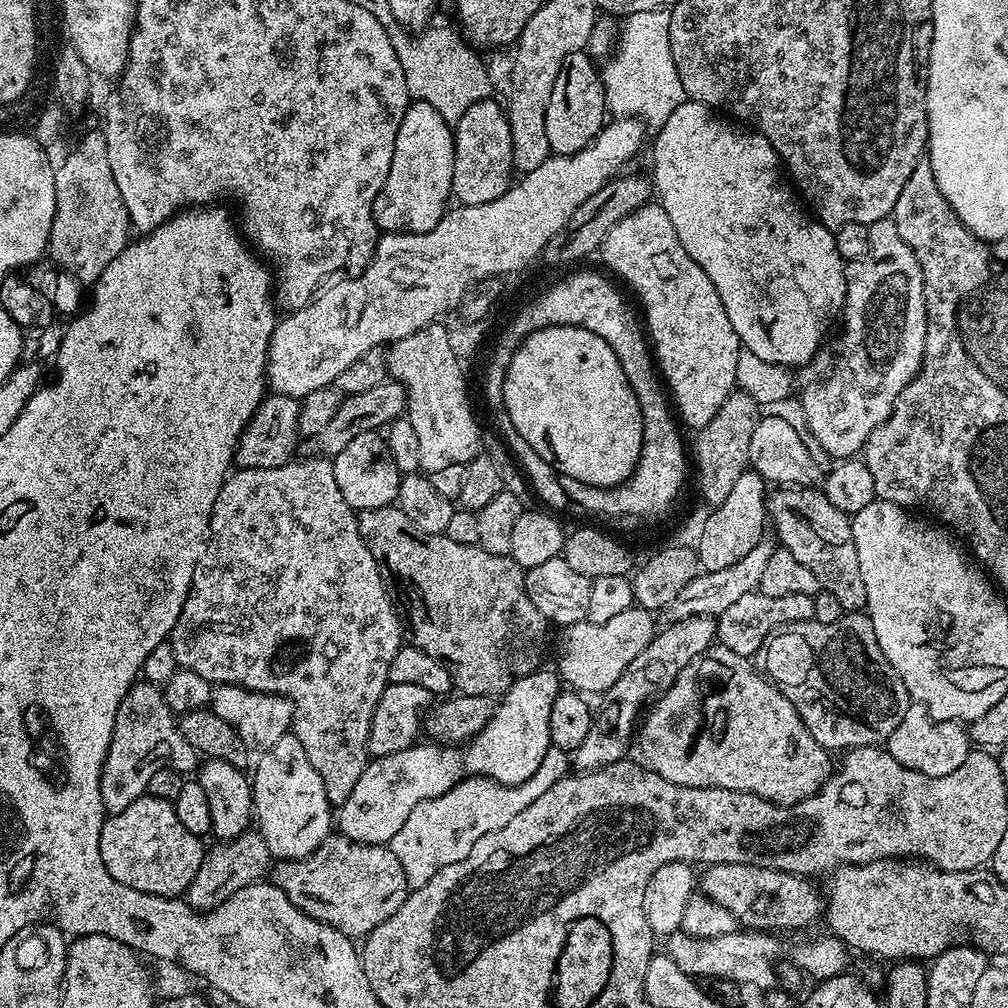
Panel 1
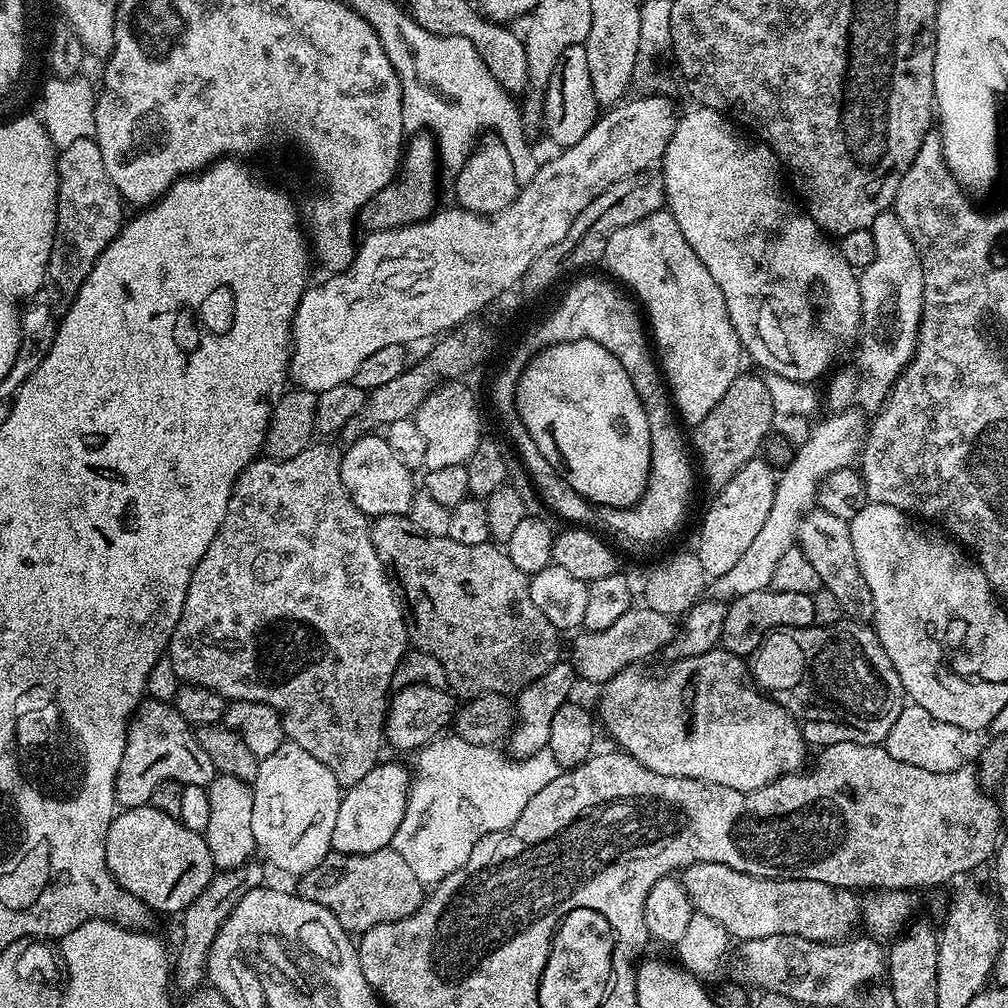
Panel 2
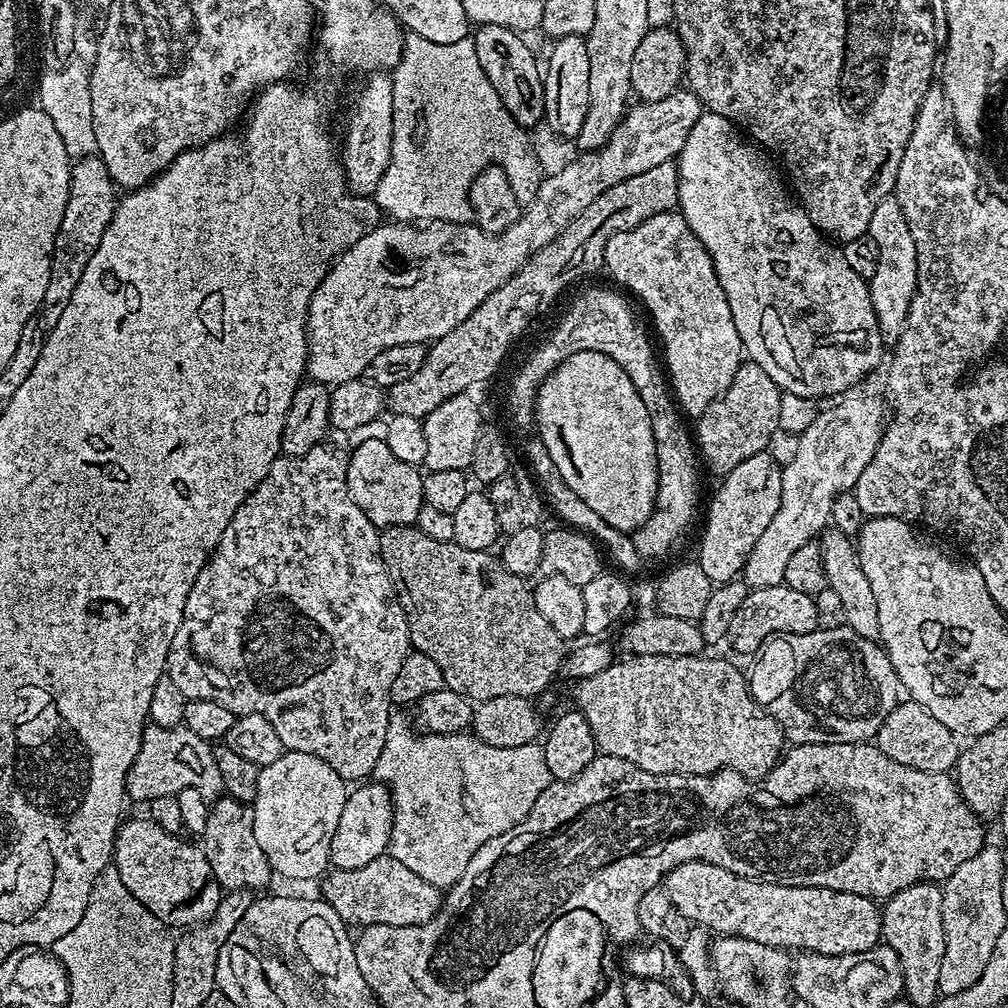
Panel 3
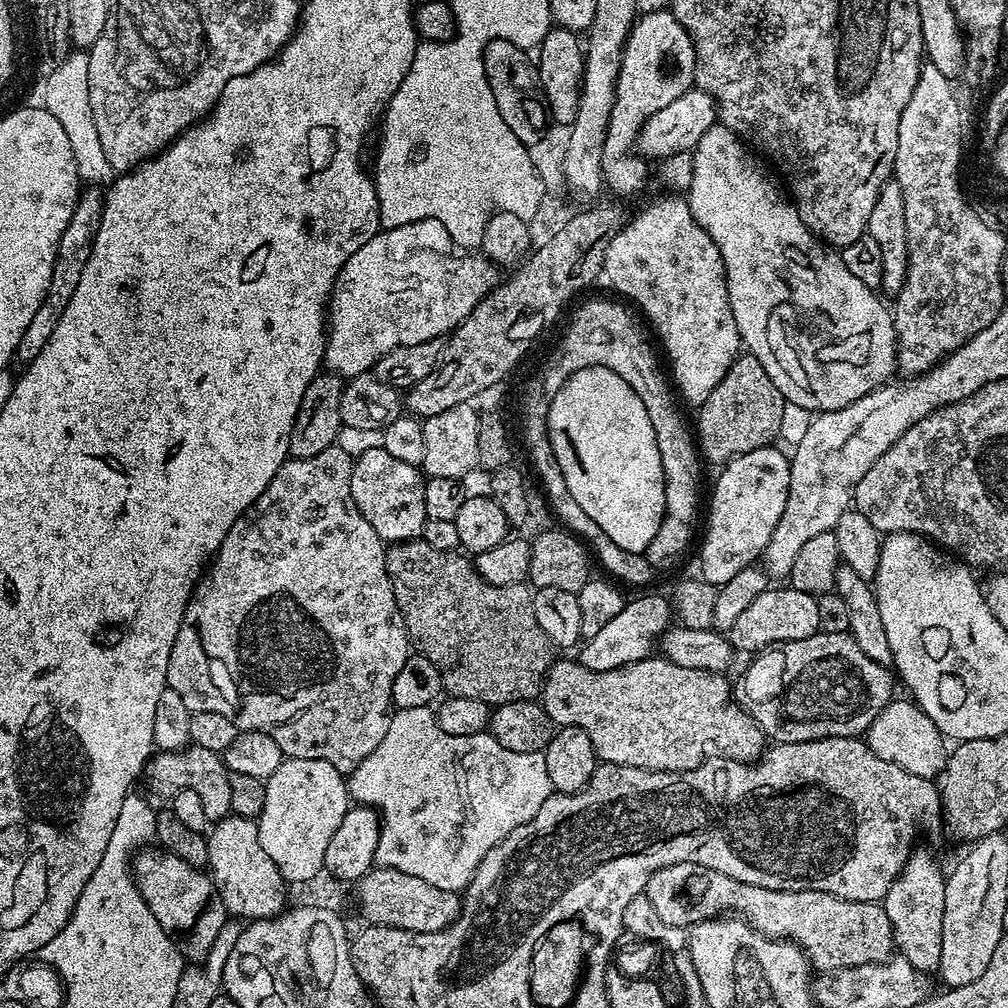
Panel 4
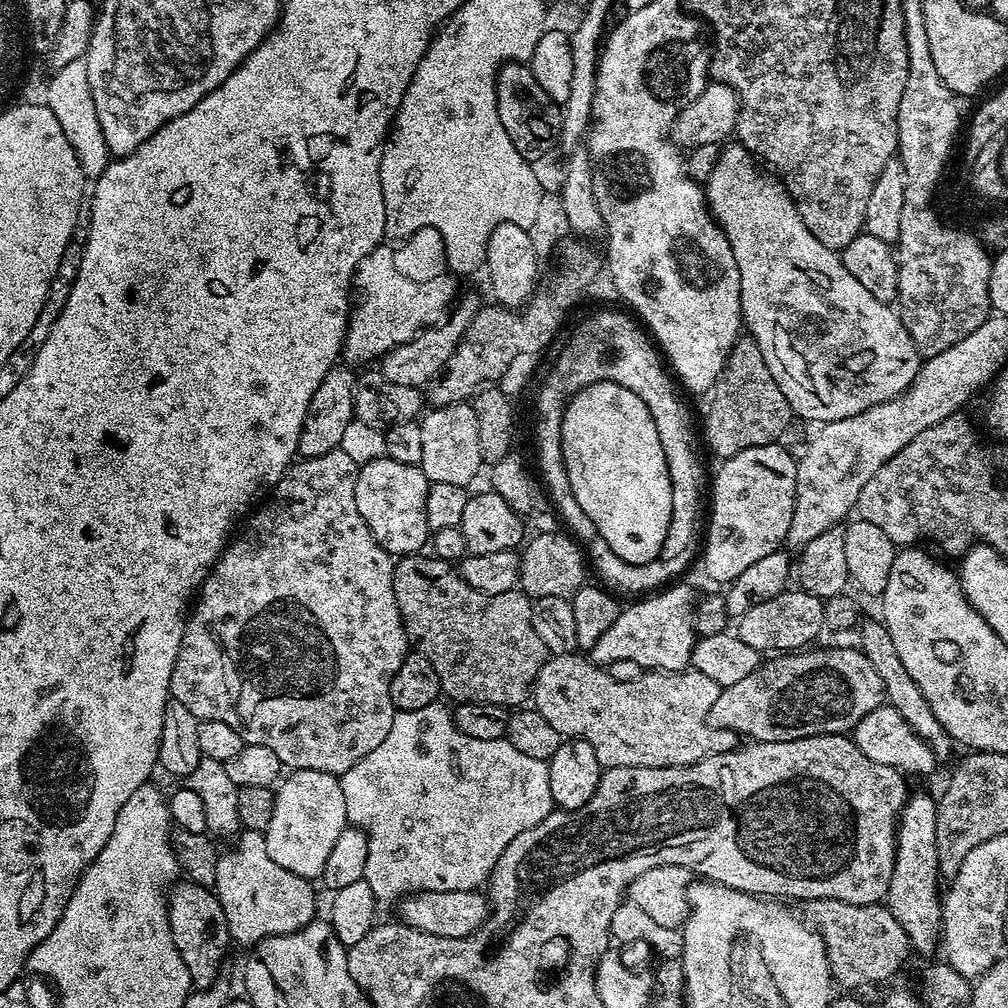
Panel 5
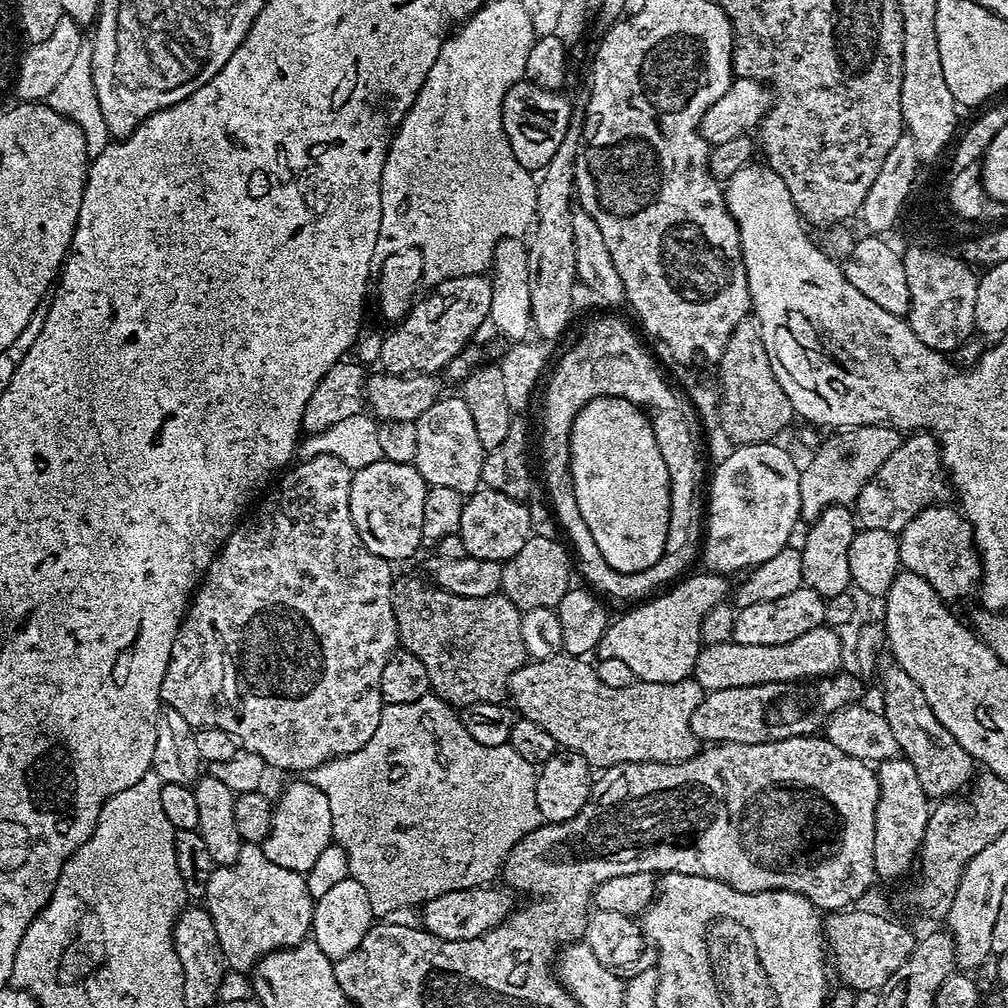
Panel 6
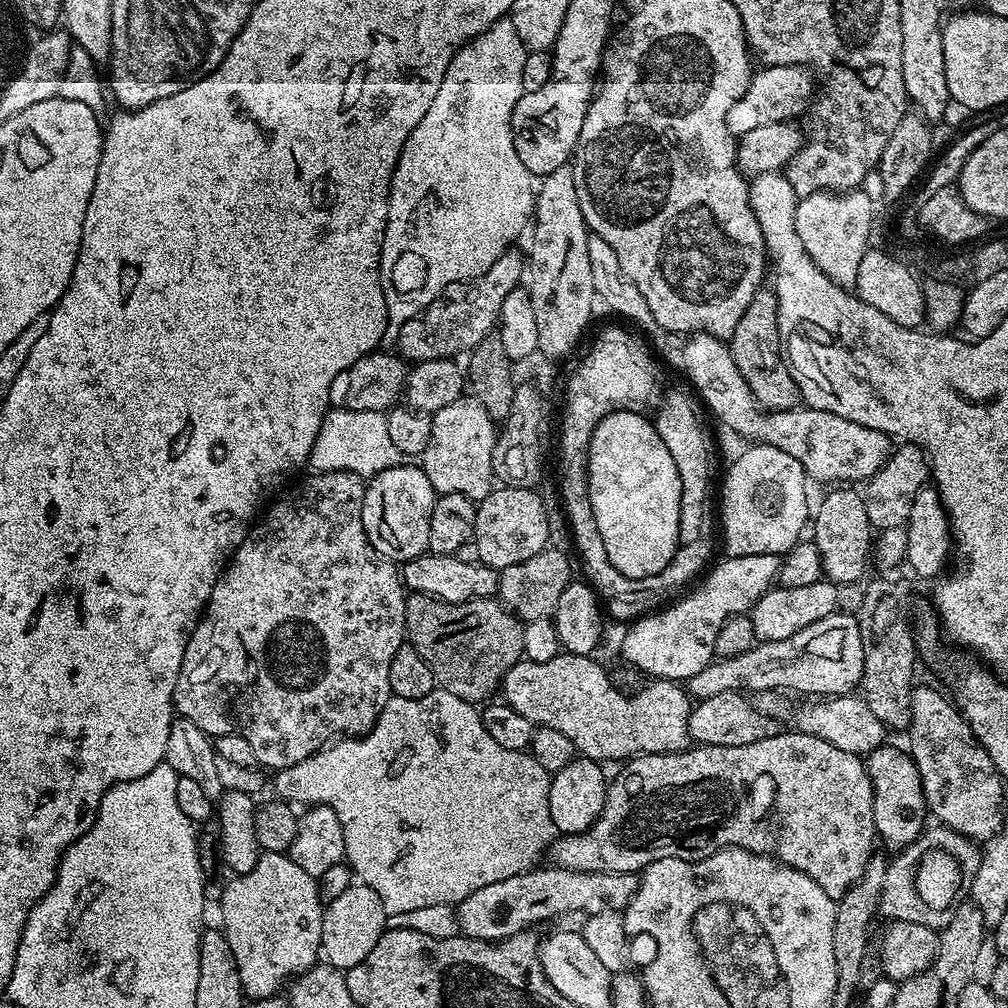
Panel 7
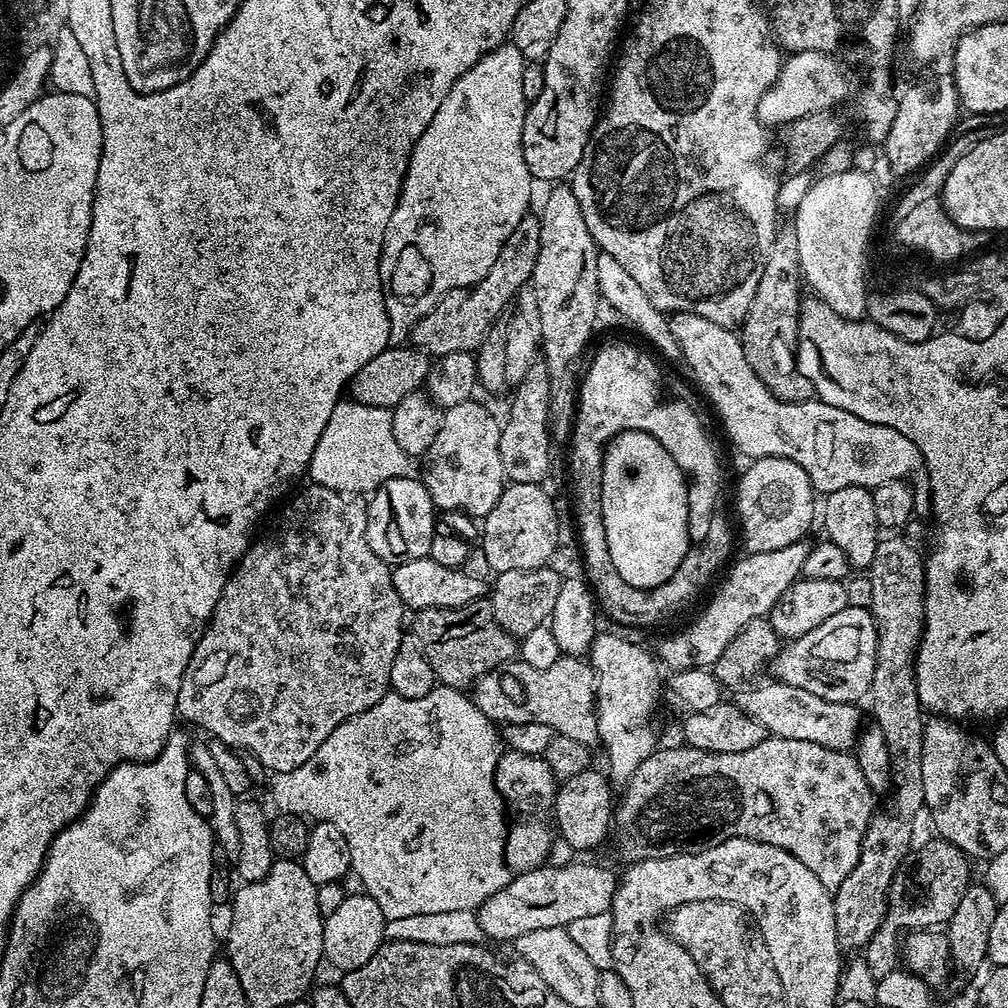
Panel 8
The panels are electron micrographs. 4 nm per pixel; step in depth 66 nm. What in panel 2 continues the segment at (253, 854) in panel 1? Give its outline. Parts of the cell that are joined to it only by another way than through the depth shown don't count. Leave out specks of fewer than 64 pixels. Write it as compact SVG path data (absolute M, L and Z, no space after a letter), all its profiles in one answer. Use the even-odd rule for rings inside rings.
M249 862L221 871L213 875L212 881L202 890L202 894L182 914L184 920L184 941L180 944L180 953L174 956L174 980L187 990L196 990L205 983L208 970L208 951L216 931L226 922L226 918L234 910L238 901L250 891L259 888L265 883L263 863Z

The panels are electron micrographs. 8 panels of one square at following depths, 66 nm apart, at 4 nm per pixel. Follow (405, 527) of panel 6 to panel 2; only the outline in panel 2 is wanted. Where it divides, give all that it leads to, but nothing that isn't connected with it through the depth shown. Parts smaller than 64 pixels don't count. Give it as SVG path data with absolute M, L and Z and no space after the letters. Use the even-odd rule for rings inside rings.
M369 434L351 441L343 449L340 461L342 482L346 486L348 497L365 516L375 518L386 514L408 515L412 509L412 500L418 494L417 485L416 488L412 485L414 472L413 469L402 466L383 435Z

